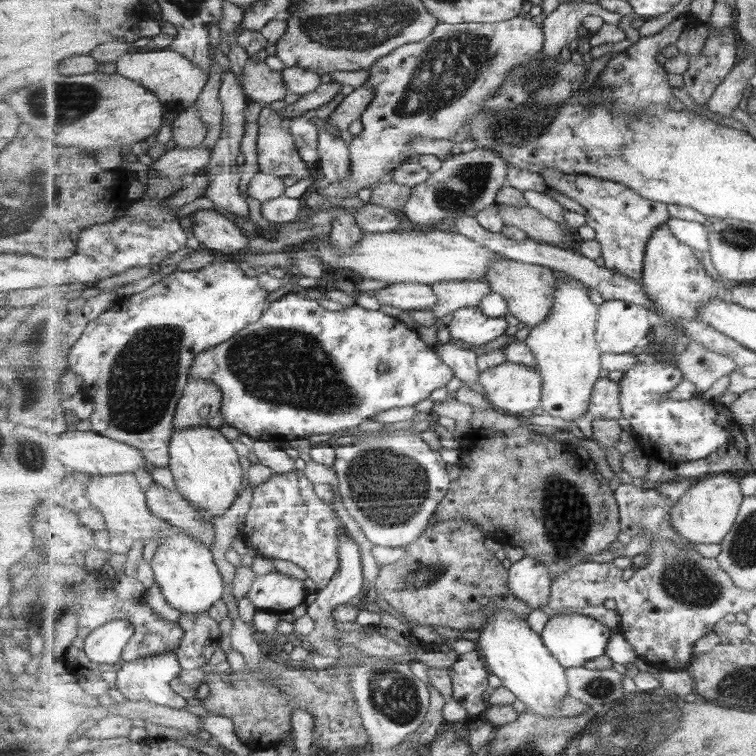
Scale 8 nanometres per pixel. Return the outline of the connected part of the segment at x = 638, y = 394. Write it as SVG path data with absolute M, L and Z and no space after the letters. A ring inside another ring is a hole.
M647 354L638 356L640 362L624 372L618 381L623 417L629 421L638 447L647 457L677 466L711 456L731 441L735 425L734 414L724 401L712 402L691 397L689 400L668 399L667 392L683 382L684 374L670 363L653 360Z

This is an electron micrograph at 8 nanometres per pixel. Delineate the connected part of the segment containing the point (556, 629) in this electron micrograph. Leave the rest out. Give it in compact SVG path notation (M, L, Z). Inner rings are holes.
M559 614L551 616L541 631L543 642L567 668L583 667L586 662L606 654L606 650L615 630L609 629L589 616L578 614Z

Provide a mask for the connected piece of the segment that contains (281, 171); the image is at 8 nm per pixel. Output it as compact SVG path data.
M263 105L258 123L258 163L261 172L280 177L294 176L297 180L314 174L299 154L289 124L279 111Z

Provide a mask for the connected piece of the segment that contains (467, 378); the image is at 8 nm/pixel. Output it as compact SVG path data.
M438 341L433 349L437 350L443 363L453 370L453 375L464 382L464 386L479 383L481 370L478 366L478 356L473 350L459 348L451 342L439 344Z

